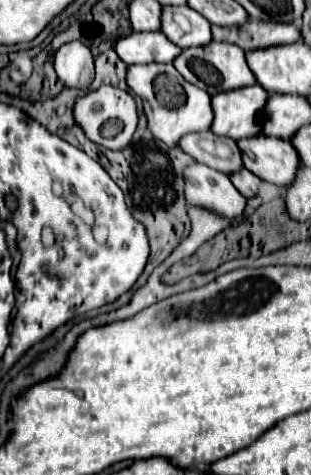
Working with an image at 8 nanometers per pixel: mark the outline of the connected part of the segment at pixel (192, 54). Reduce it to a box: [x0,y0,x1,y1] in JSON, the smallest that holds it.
[173,42,255,96]

